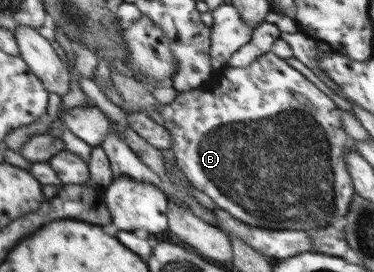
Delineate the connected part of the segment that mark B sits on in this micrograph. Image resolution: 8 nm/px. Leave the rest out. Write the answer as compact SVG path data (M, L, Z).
M270 51L254 60L250 66L234 68L227 66L221 73L216 74L198 88L179 92L176 99L167 106L160 108L166 130L170 133L171 148L175 156L175 164L189 183L199 191L209 196L216 205L231 214L236 220L246 222L250 226L260 226L268 230L312 230L330 224L334 218L342 218L350 209L354 198L355 187L352 177L347 171L344 155L350 151L357 151L355 141L344 131L340 109L324 92L316 88L306 76L296 68L286 64L286 60L278 58Z

